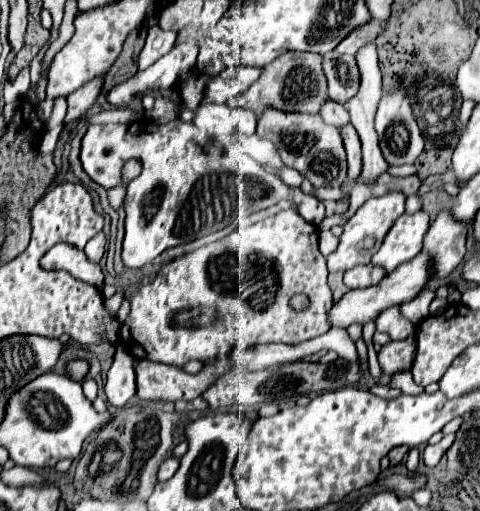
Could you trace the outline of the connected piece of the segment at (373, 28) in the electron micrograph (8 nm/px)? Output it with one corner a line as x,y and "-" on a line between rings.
371,20
371,22
365,24
363,28
351,32
351,34
345,38
345,42
341,42
341,44
337,46
337,52
339,52
339,54
351,54
351,56
355,56
355,54
359,52
359,48
363,48
363,46
369,44
369,42
375,42
377,36
383,32
383,28
385,28
385,26
383,26
381,22

